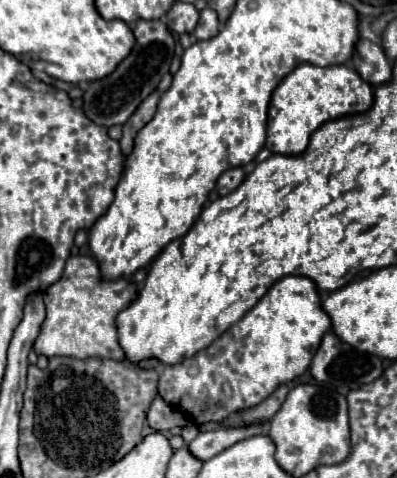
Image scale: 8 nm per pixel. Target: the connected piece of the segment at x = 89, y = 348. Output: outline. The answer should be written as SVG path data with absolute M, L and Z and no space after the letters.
M76 255L66 261L64 275L42 295L46 303L46 319L42 323L38 339L34 341L36 355L68 355L76 359L106 357L124 361L124 353L116 343L114 319L118 311L122 311L136 297L136 287L128 283L128 279L102 283L98 275L98 263L92 257Z

